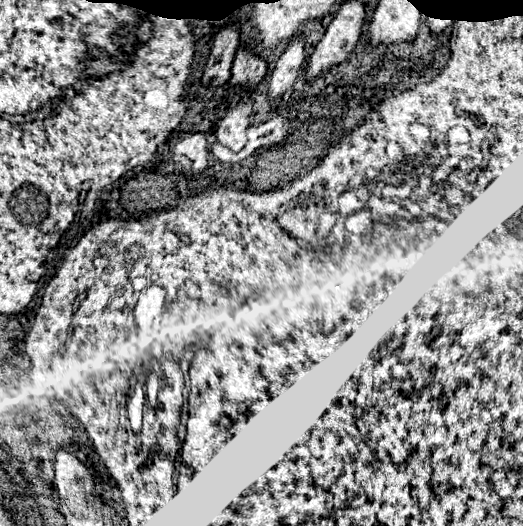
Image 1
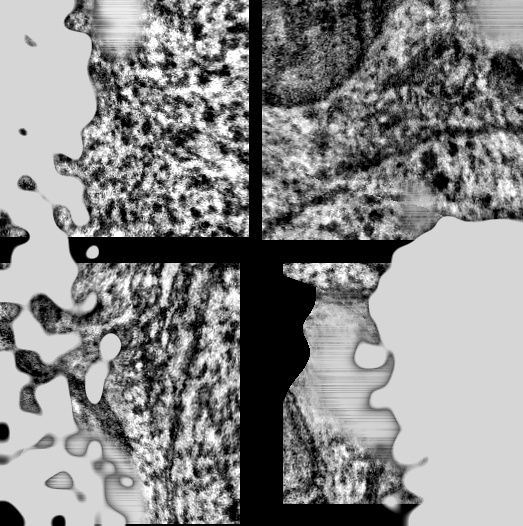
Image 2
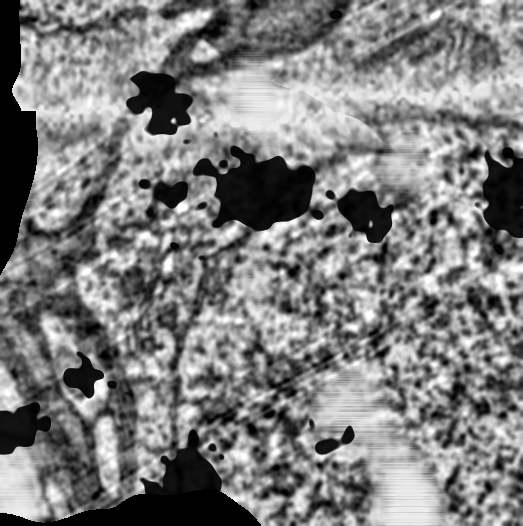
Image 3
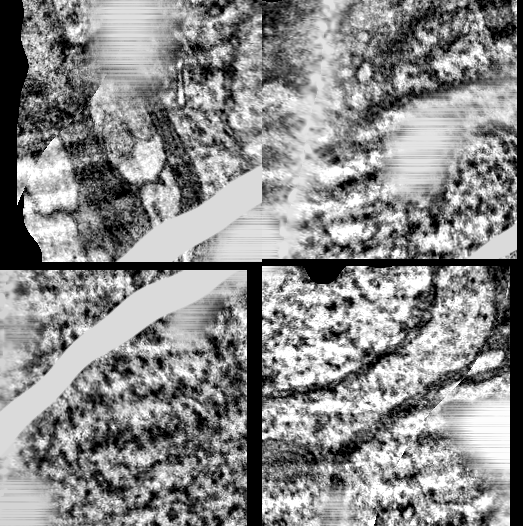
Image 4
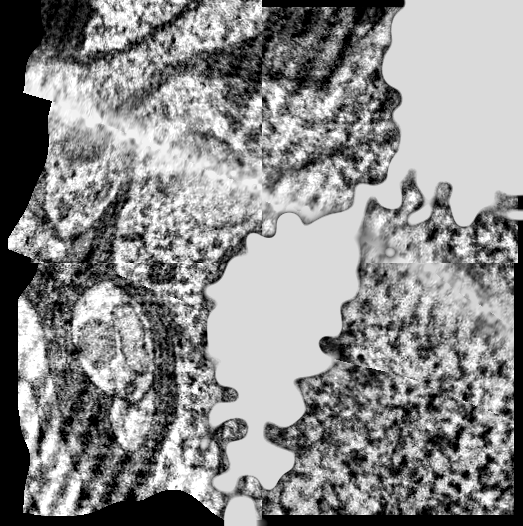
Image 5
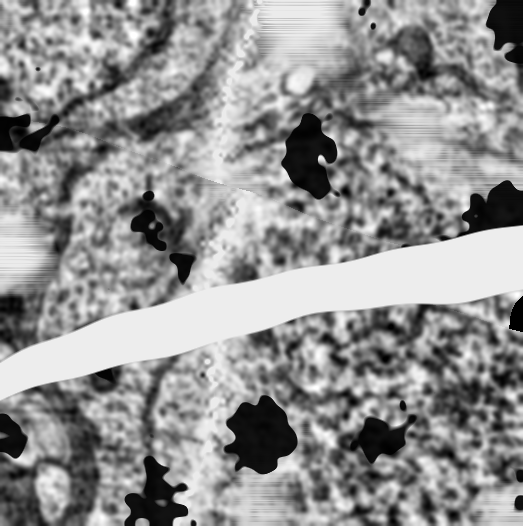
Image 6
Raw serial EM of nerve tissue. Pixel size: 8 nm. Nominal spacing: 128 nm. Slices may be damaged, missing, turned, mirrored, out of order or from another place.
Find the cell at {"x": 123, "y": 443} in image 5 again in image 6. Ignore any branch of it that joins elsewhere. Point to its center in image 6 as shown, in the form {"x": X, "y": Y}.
{"x": 53, "y": 481}

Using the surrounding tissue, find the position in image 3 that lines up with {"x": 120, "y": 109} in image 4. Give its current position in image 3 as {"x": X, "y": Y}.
{"x": 67, "y": 328}

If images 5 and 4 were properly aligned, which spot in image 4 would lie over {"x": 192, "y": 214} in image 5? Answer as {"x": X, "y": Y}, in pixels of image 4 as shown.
{"x": 431, "y": 494}

